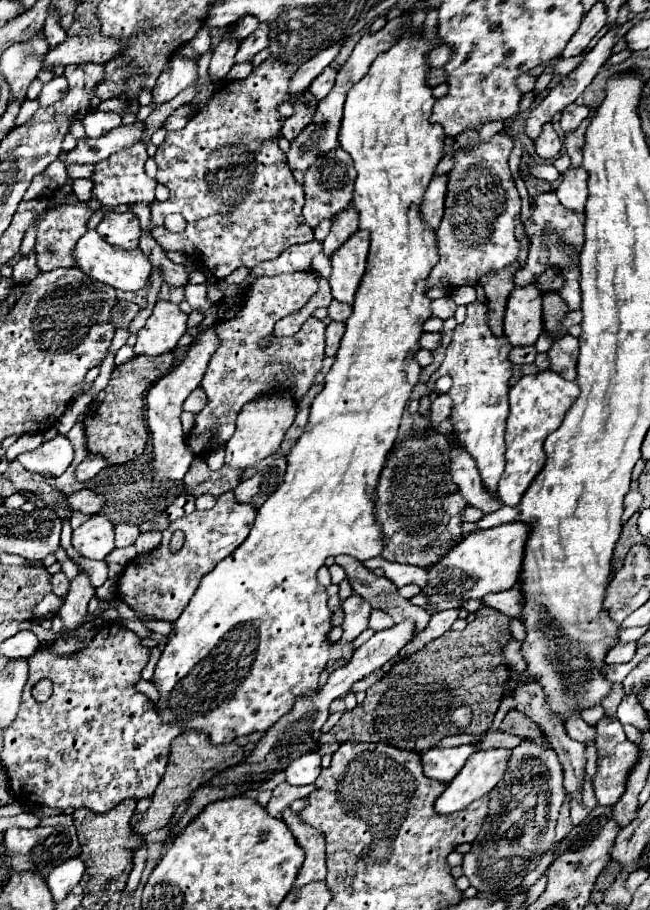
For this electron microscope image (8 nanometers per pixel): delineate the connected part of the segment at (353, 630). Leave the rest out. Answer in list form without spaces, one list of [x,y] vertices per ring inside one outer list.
[[[350,595],[344,603],[344,623],[342,623],[343,635],[338,641],[340,645],[344,645],[346,641],[354,641],[366,627],[368,627],[368,615],[370,615],[370,605],[360,597],[360,595]]]

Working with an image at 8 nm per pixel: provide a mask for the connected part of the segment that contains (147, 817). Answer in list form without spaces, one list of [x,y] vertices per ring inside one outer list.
[[[187,731],[182,733],[180,737],[176,737],[170,745],[170,761],[166,765],[166,773],[158,785],[158,789],[152,795],[152,803],[150,809],[144,813],[144,817],[134,825],[134,831],[138,835],[148,835],[152,831],[164,829],[170,821],[170,813],[174,813],[174,809],[190,797],[190,793],[202,785],[202,781],[208,781],[214,773],[236,765],[244,759],[244,751],[242,747],[230,743],[230,745],[213,745],[209,742],[209,737],[206,733],[200,731]]]

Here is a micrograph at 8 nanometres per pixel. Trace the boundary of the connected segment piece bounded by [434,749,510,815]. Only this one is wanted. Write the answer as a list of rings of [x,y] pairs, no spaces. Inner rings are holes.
[[[510,749],[476,751],[460,769],[458,777],[454,777],[454,781],[446,785],[446,791],[436,799],[434,811],[438,815],[452,815],[484,797],[502,779],[508,757]]]

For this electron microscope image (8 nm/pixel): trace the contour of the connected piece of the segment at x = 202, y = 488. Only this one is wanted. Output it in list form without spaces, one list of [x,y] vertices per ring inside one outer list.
[[[194,459],[188,473],[184,475],[182,483],[186,485],[186,493],[190,493],[192,497],[198,497],[202,493],[212,493],[212,495],[218,497],[224,491],[234,489],[238,485],[242,473],[244,471],[230,469],[226,465],[220,471],[210,471],[206,461]]]

